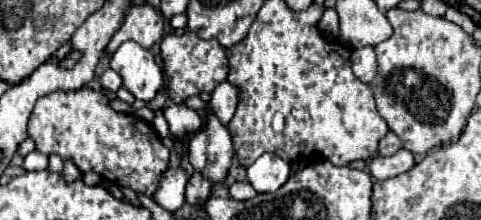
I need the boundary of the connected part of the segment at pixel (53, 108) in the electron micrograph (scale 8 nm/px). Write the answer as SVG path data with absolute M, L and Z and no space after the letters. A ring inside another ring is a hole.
M91 88L79 90L55 90L41 96L29 118L27 132L35 140L35 148L49 156L57 154L63 160L73 160L75 166L85 172L97 172L109 182L127 186L151 198L155 186L159 186L159 174L169 168L169 150L163 146L159 134L149 122L133 114L115 112L109 106L105 92ZM143 180L143 186L135 186Z

